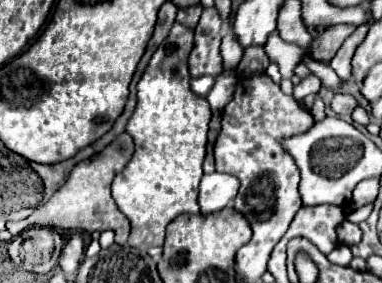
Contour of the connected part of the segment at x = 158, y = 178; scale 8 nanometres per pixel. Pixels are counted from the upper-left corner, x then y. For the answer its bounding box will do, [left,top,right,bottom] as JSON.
[113,23,211,247]

